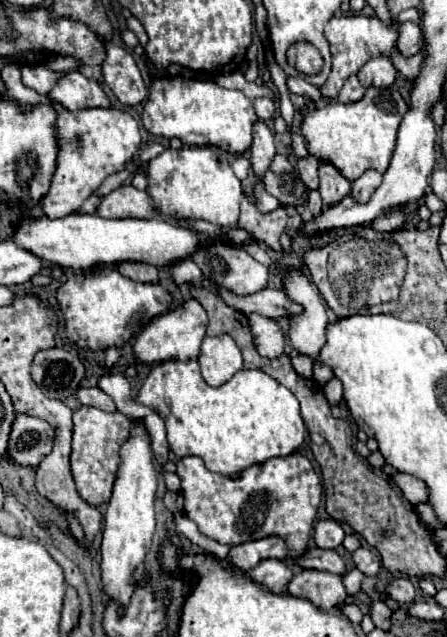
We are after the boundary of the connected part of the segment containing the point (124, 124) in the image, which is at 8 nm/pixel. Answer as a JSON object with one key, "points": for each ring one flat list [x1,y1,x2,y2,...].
{"points":[[49,100,49,104,57,110,57,168,51,180,51,188,43,198,43,214,47,218,63,218,73,212,77,212,83,202,101,186,101,182,115,174,125,170,125,166,131,162,131,158,137,154,141,136,137,120,117,108,89,108,71,112,63,108,59,102]]}

